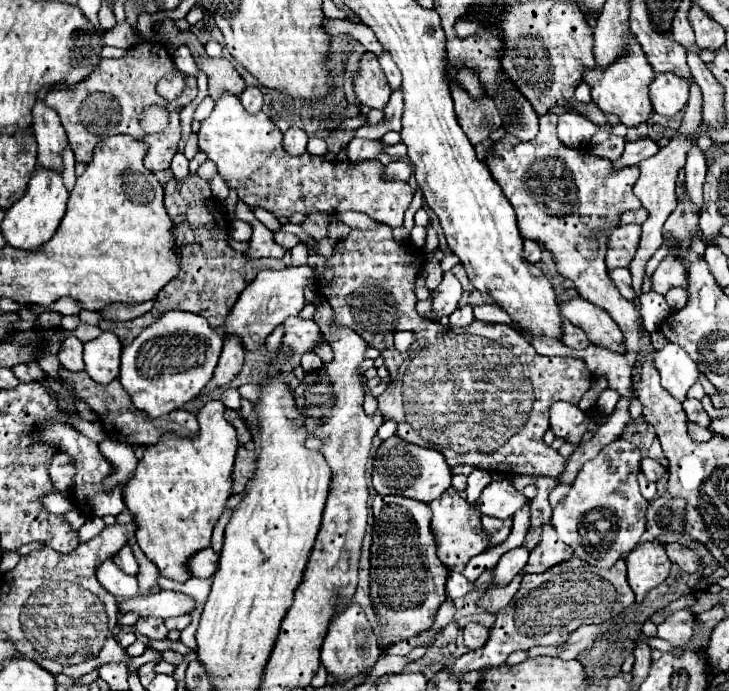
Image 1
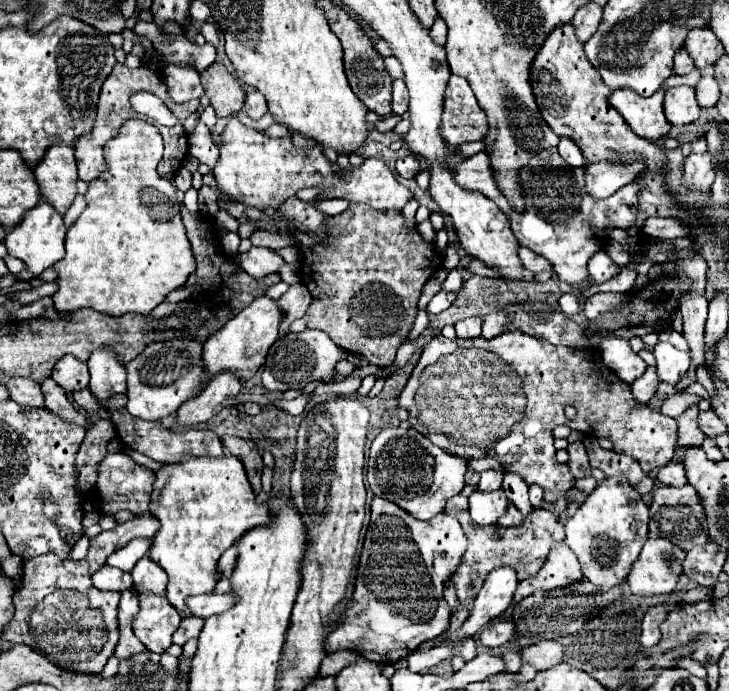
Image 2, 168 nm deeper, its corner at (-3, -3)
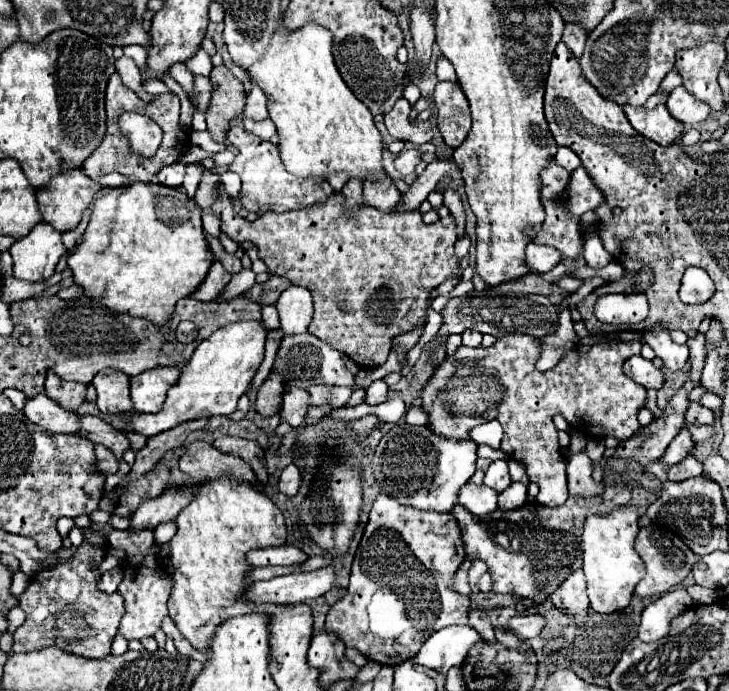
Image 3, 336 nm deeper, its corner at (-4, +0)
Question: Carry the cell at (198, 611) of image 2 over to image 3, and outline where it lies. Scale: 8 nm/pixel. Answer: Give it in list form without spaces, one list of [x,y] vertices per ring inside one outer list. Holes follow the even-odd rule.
[[[332,566],[318,568],[312,572],[294,572],[288,576],[250,584],[244,598],[258,604],[298,604],[326,594],[334,586],[334,580],[336,572]]]

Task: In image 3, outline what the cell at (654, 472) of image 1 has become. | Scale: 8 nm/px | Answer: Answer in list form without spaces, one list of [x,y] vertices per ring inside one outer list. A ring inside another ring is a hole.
[[[692,454],[686,456],[680,464],[672,466],[668,470],[668,480],[672,482],[680,482],[680,480],[688,480],[692,476],[700,476],[702,474],[702,462],[696,460]]]

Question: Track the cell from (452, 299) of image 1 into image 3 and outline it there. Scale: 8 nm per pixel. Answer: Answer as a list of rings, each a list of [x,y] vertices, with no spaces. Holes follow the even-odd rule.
[[[448,188],[442,192],[444,196],[444,206],[450,210],[450,214],[456,218],[456,228],[458,228],[458,234],[462,236],[464,234],[464,224],[466,224],[466,214],[464,214],[464,206],[462,206],[462,198],[458,196],[456,190]]]

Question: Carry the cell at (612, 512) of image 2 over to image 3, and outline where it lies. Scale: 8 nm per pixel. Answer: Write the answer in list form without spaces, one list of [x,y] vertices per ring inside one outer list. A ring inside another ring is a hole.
[[[620,506],[608,516],[590,516],[582,532],[584,574],[588,580],[590,608],[598,614],[612,614],[628,608],[634,588],[644,578],[644,562],[634,550],[638,536],[638,516],[632,506]]]

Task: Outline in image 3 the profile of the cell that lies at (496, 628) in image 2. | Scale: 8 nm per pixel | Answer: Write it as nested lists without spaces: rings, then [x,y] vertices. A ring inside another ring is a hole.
[[[538,614],[534,616],[514,616],[510,618],[508,622],[508,630],[512,630],[520,640],[530,640],[530,638],[536,638],[546,626],[546,620]]]

